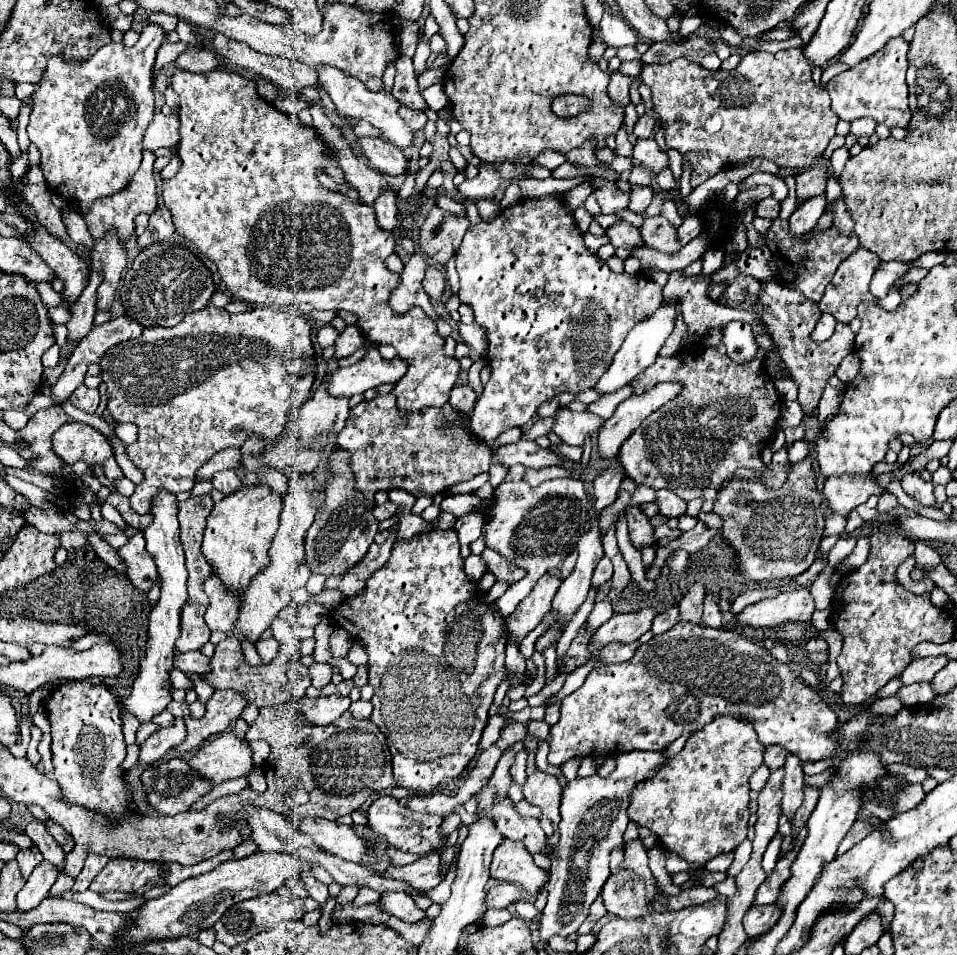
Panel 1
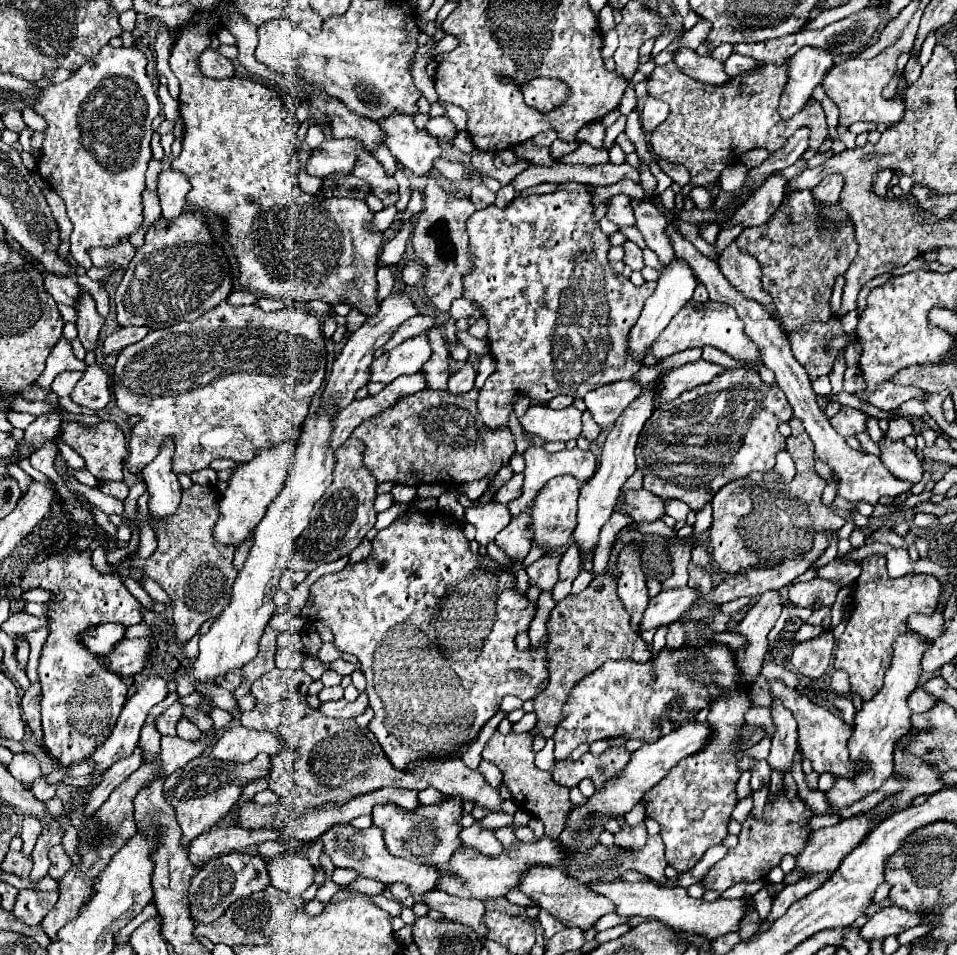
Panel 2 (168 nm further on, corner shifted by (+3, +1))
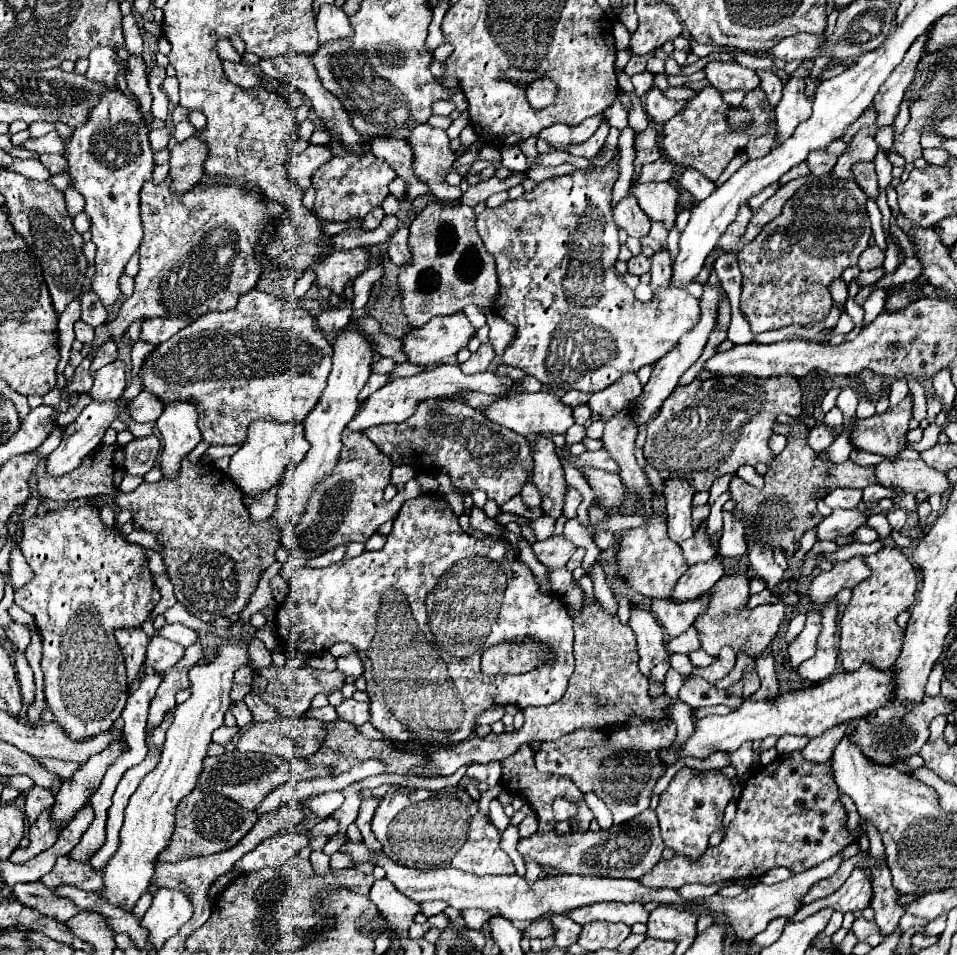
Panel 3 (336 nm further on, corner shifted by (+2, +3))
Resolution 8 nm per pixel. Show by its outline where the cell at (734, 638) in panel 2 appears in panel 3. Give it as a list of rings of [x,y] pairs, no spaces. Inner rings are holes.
[[[702,648],[688,654],[691,662],[696,667],[707,667],[714,663],[717,658],[710,657]]]

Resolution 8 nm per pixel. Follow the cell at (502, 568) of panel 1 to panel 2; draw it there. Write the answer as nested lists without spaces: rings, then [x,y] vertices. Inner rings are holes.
[[[529,507],[519,517],[511,519],[511,523],[495,537],[495,545],[503,549],[511,561],[523,561],[531,549],[531,535],[527,531],[527,525],[529,525]]]

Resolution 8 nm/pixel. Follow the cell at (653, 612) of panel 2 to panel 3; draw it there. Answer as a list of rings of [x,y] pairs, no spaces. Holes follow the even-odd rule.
[[[712,557],[706,563],[692,565],[676,583],[674,587],[674,601],[688,601],[696,599],[702,593],[710,591],[712,585],[724,575],[724,563]]]

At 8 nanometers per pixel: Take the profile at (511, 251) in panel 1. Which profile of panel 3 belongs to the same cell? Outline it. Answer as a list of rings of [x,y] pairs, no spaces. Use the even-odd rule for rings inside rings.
[[[618,165],[612,167],[604,167],[600,171],[574,171],[572,175],[562,175],[562,177],[552,177],[546,181],[540,181],[534,191],[524,191],[520,197],[516,197],[514,201],[506,201],[500,207],[486,207],[484,213],[478,217],[476,227],[478,233],[486,245],[486,249],[496,257],[496,269],[498,269],[498,281],[500,281],[500,295],[498,301],[494,305],[494,311],[510,321],[512,325],[516,325],[516,337],[512,343],[508,343],[506,353],[504,353],[504,363],[512,365],[512,367],[520,367],[522,371],[526,371],[528,375],[536,377],[538,381],[542,381],[542,385],[548,391],[584,391],[584,393],[596,393],[606,389],[608,385],[612,385],[616,379],[622,377],[622,373],[626,371],[638,371],[644,365],[656,363],[658,359],[662,359],[676,343],[678,339],[690,331],[696,323],[698,323],[698,315],[700,315],[700,301],[696,297],[692,297],[686,289],[662,289],[658,293],[658,297],[654,297],[650,303],[642,303],[634,297],[634,291],[624,283],[624,277],[616,271],[614,263],[618,259],[618,251],[620,251],[620,243],[618,243],[618,225],[614,225],[612,219],[612,187],[618,179],[620,171]]]

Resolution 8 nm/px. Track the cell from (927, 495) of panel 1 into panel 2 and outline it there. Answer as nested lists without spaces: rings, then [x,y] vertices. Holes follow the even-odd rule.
[[[887,437],[881,439],[881,461],[883,465],[897,477],[909,483],[917,483],[923,479],[923,467],[915,453],[907,449],[901,441],[891,443]]]

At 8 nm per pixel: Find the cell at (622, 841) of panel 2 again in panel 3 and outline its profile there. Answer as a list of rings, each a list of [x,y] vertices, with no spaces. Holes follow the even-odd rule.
[[[646,721],[634,727],[580,729],[558,741],[544,741],[536,753],[536,769],[570,777],[582,793],[592,791],[598,795],[612,811],[614,823],[618,825],[648,809],[654,785],[666,771],[666,765],[658,761],[658,751],[668,749],[674,737],[674,721],[668,721],[662,727],[652,727]]]

